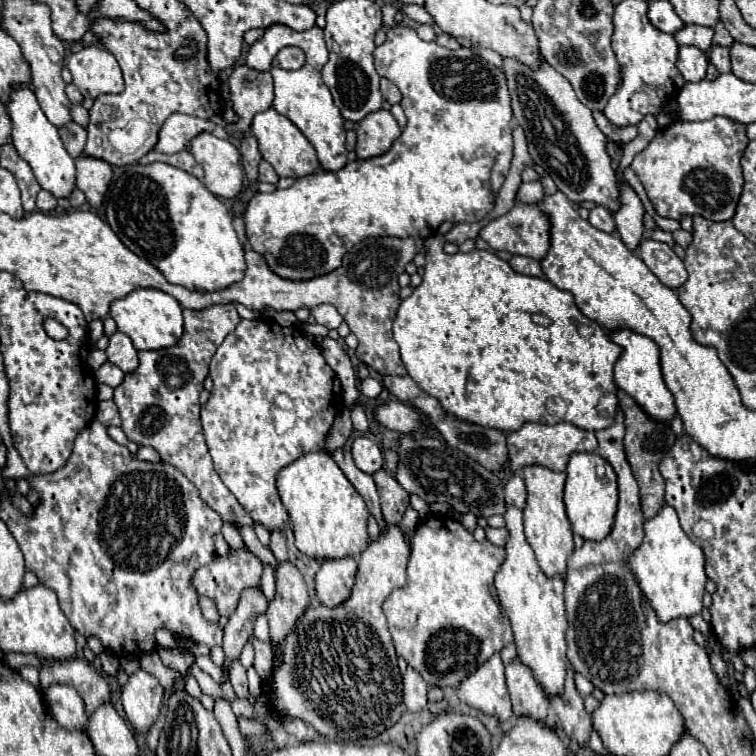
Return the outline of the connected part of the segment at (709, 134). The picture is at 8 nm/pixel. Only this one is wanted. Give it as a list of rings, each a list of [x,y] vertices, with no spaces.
[[[728,117],[678,121],[656,133],[650,145],[634,157],[632,169],[642,181],[646,195],[660,217],[680,221],[684,215],[700,215],[722,223],[734,217],[742,195],[744,177],[740,157],[746,145],[746,125]]]

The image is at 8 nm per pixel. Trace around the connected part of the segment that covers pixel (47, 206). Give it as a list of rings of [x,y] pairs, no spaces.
[[[40,191],[40,193],[38,193],[36,207],[38,207],[42,213],[54,211],[54,209],[56,209],[56,199],[54,199],[54,195],[50,195],[48,191]]]

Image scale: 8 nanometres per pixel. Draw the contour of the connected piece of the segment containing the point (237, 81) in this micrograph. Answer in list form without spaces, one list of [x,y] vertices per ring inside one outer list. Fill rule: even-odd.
[[[248,65],[234,67],[230,79],[230,99],[234,103],[234,111],[238,113],[236,125],[226,125],[226,131],[238,139],[242,139],[244,131],[248,131],[252,117],[258,111],[264,111],[272,107],[274,99],[274,87],[272,87],[272,75],[268,71],[254,71]]]

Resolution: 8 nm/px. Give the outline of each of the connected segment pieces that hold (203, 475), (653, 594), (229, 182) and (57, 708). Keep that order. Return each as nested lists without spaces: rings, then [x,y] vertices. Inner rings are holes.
[[[212,305],[204,311],[184,309],[184,335],[178,345],[158,351],[140,351],[140,367],[126,375],[124,383],[114,389],[114,403],[122,417],[122,431],[130,441],[138,445],[154,447],[164,463],[174,465],[186,475],[200,491],[200,499],[210,505],[222,521],[234,523],[236,527],[252,525],[250,515],[242,511],[230,489],[222,483],[214,471],[208,447],[200,425],[200,403],[198,395],[204,389],[208,365],[224,337],[236,329],[240,317],[234,305]]]
[[[664,505],[652,519],[644,521],[644,541],[628,557],[628,567],[660,623],[698,615],[702,611],[702,597],[706,593],[704,555],[702,549],[696,547],[682,531],[674,507]]]
[[[202,133],[192,139],[190,151],[206,173],[204,185],[210,193],[222,199],[234,199],[240,193],[244,169],[240,153],[230,141]]]
[[[64,683],[50,685],[48,691],[44,692],[44,700],[50,707],[50,713],[62,727],[86,729],[88,717],[84,713],[84,703],[74,687]]]

